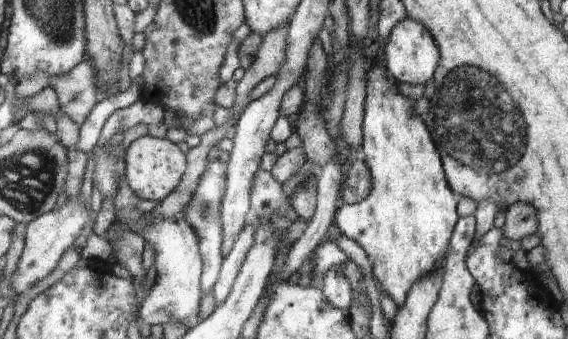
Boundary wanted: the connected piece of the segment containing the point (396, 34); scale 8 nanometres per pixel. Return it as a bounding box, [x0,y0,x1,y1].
[381,16,441,84]

